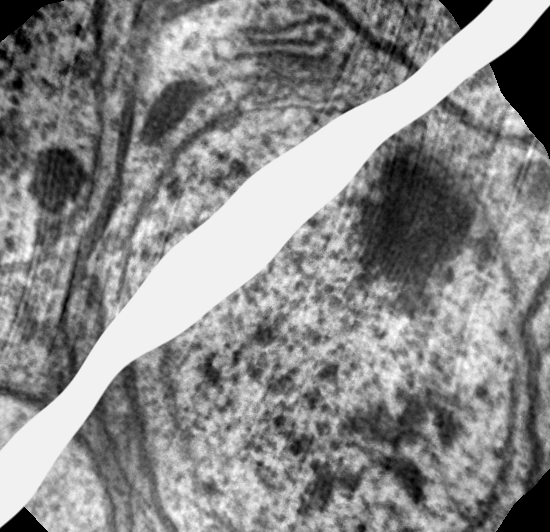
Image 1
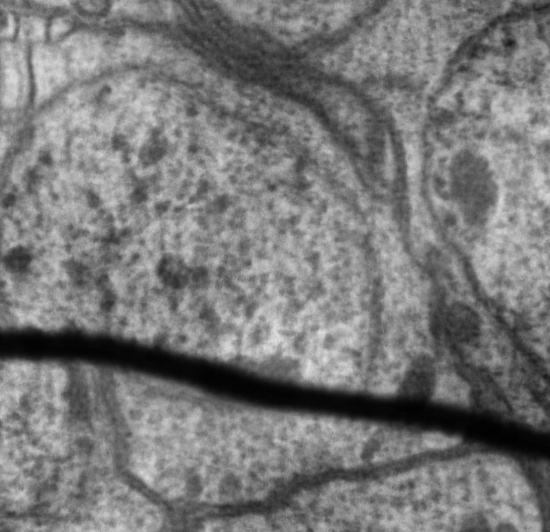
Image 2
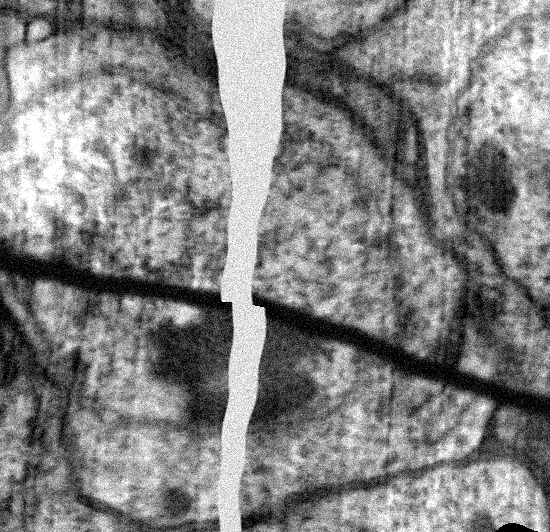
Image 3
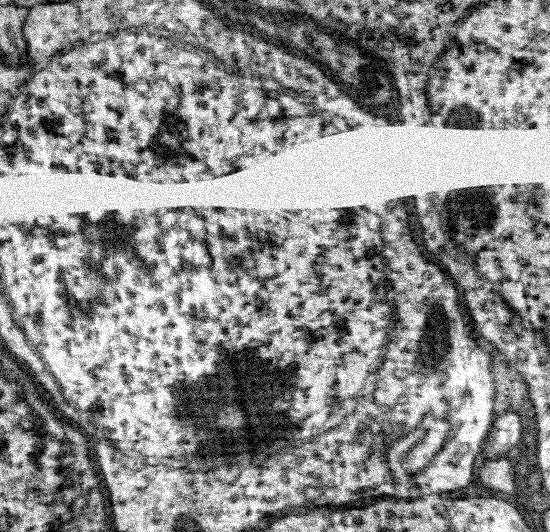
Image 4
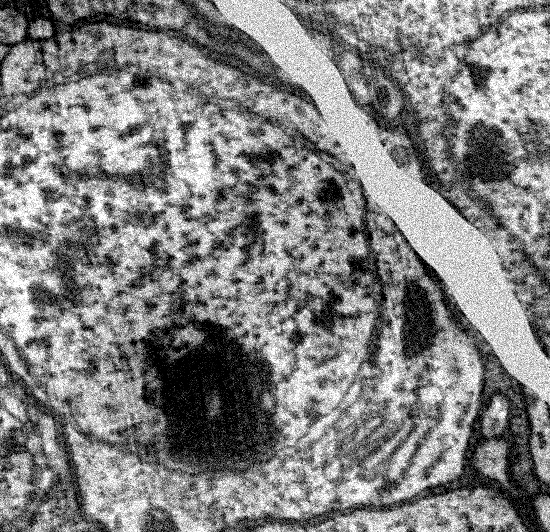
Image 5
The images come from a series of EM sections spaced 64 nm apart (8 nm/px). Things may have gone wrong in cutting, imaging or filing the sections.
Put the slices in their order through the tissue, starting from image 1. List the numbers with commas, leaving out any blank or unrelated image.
1, 5, 4, 3, 2

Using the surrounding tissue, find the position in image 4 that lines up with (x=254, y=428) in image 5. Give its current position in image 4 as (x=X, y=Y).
(x=274, y=426)

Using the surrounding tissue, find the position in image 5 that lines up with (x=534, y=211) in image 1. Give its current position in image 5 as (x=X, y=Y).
(x=132, y=506)

